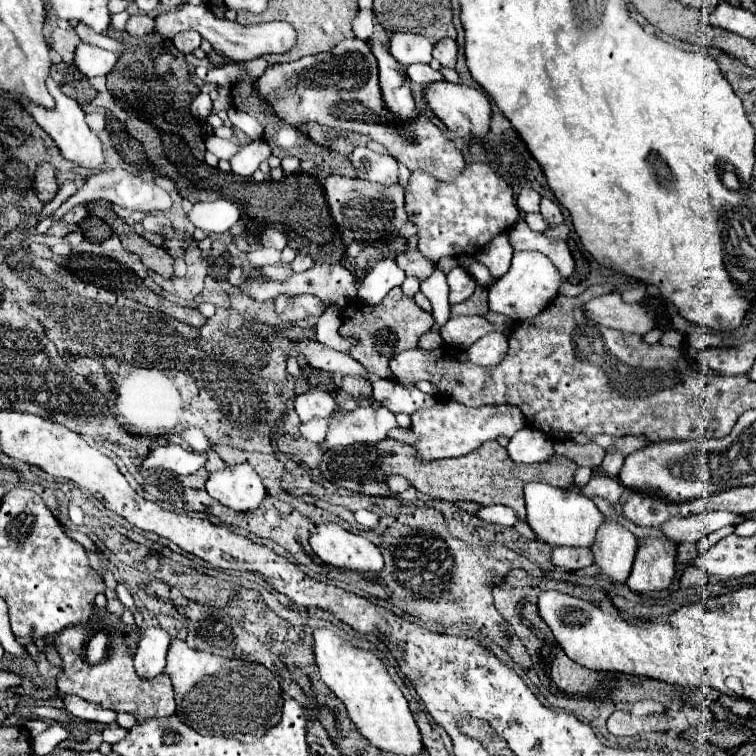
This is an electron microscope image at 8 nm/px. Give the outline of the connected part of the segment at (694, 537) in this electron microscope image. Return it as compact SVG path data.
M726 511L708 512L706 516L688 516L688 518L676 518L664 526L664 532L674 538L676 542L698 542L708 532L714 532L724 526L736 526L747 521L745 516L735 515Z

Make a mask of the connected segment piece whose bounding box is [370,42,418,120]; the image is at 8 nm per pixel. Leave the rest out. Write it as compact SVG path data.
M370 42L372 54L378 60L378 70L380 70L380 88L384 92L384 100L398 118L412 120L416 110L412 90L408 84L408 78L404 76L404 66L398 64L398 60L390 54L388 46L382 42Z

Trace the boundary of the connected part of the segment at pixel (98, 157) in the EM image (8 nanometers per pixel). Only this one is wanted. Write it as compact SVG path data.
M48 78L46 84L48 84L48 92L50 92L50 94L54 96L54 100L56 100L56 106L54 106L54 108L44 108L44 106L38 106L38 104L34 104L34 102L30 102L30 100L22 100L24 110L36 120L38 126L42 126L42 128L52 136L52 140L56 142L56 146L60 148L60 152L62 152L64 158L68 158L68 160L72 160L72 162L84 166L84 168L90 168L90 170L100 168L102 162L104 162L102 146L100 146L98 136L92 134L92 130L88 128L82 108L78 106L76 100L68 98L52 78Z

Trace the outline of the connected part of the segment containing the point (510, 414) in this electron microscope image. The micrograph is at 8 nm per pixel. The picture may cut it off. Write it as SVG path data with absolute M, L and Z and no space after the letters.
M436 402L430 408L418 410L412 416L412 430L420 436L420 442L416 444L418 456L424 460L442 460L442 458L456 458L464 456L478 446L482 446L486 440L498 438L500 434L512 436L518 430L526 426L524 414L516 406L482 406L482 408L470 408L460 402Z

